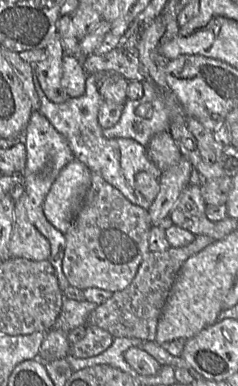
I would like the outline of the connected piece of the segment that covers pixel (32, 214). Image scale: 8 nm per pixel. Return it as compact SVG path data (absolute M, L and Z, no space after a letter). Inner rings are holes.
M33 112L22 136L21 143L25 145L27 153L26 167L23 172L25 177L24 207L29 222L49 241L50 256L48 261L56 271L60 289L65 291L67 280L62 272L62 260L65 250L65 235L56 229L46 219L43 212L43 205L52 185L56 181L60 172L74 159L72 150L66 138L60 134L48 119L40 112Z

